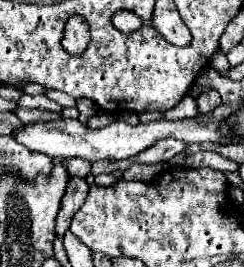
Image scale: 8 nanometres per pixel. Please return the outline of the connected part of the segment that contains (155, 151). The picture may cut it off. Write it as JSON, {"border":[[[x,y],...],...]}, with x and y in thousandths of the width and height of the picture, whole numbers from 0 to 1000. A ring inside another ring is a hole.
{"border":[[[684,513],[668,528],[643,528],[635,543],[619,543],[619,558],[594,558],[586,573],[553,581],[553,588],[529,588],[529,596],[504,596],[504,603],[455,603],[455,640],[463,633],[520,633],[537,625],[545,610],[668,610],[668,603],[693,603],[709,581],[758,566],[766,543],[750,543],[750,528],[717,528],[709,513]]]}

